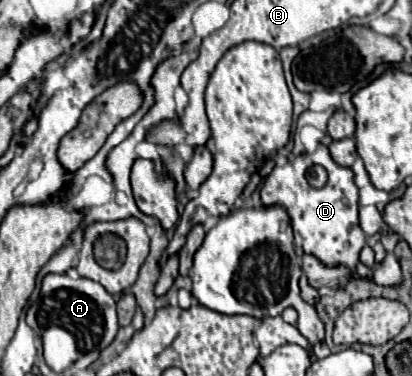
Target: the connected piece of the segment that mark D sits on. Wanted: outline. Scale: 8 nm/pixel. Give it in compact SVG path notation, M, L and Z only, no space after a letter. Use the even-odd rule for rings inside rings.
M320 144L312 154L300 154L284 166L274 168L262 184L260 198L264 206L280 206L288 212L294 230L294 250L298 256L312 254L328 266L344 264L352 270L356 268L360 262L360 250L366 246L366 234L362 234L358 224L358 186L354 184L354 172L350 168L340 168L324 144ZM314 164L324 166L328 172L328 182L322 188L308 184L306 172Z

